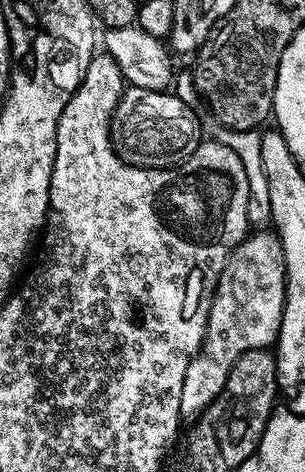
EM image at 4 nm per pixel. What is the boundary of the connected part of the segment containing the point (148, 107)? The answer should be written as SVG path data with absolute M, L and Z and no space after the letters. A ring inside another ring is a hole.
M129 86L122 94L117 111L113 113L113 119L109 125L109 132L113 140L113 149L124 162L130 162L132 166L148 166L150 168L172 168L186 162L195 152L195 148L201 145L203 135L201 126L197 123L195 115L189 111L189 106L184 97L173 92L163 90L148 90L138 86Z

